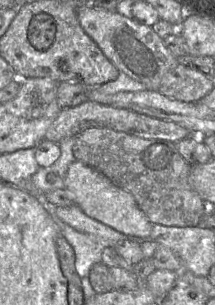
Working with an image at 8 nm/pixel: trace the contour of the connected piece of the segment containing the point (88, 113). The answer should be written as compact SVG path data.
M88 100L75 107L62 109L46 131L44 140L59 144L63 139L76 136L82 130L89 127L106 127L144 139L159 139L173 143L193 135L190 130L174 122L156 119L132 110L115 108Z

